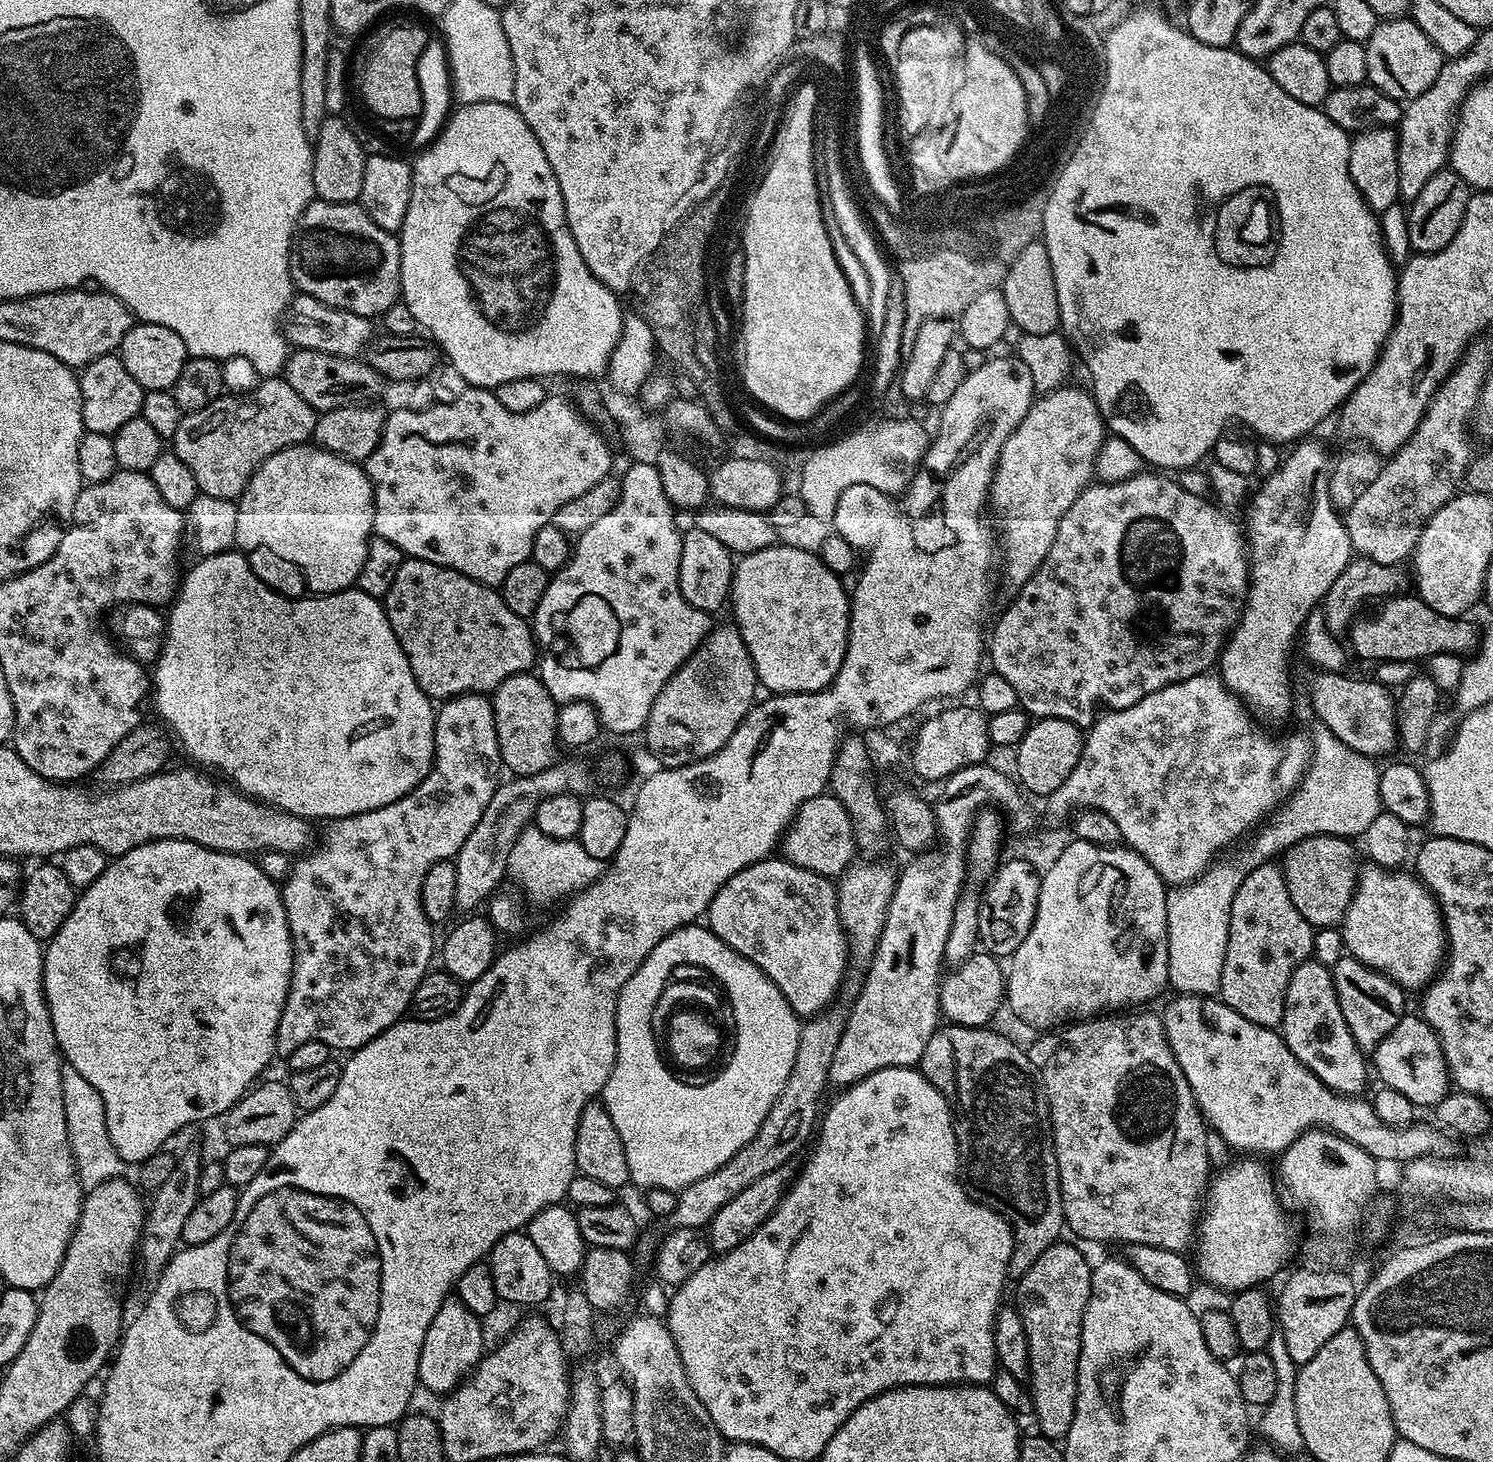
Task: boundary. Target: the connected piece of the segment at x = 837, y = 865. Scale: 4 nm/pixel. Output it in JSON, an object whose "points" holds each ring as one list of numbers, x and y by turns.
{"points":[[821,794,802,802,791,824,785,828,778,848,783,859,789,860,794,866,814,870,814,874,829,878,847,872,858,856,850,814,846,814,846,806,842,806,842,802,831,794]]}

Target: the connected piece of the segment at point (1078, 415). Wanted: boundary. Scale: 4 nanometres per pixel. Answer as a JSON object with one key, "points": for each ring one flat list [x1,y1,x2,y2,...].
{"points":[[1071,386,1055,388,1053,392,1045,392,1033,399,1026,418,1022,418,1014,434,1006,438,992,472,988,504,990,512,992,508,1000,523,1004,576,1013,584,1013,589,1020,589,1036,573,1038,566,1042,566,1050,546,1054,546,1054,534,1058,534,1058,526,1062,523,1066,510,1074,506,1074,498,1078,498,1078,494,1082,494,1093,479,1096,459,1105,439,1106,425,1096,405,1096,397,1091,391,1084,389,1083,392,1082,389]]}

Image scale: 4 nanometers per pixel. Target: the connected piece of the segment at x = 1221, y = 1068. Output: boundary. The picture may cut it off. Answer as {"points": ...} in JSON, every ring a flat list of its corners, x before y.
{"points":[[1176,994,1173,997,1162,1011,1170,1050,1174,1050,1174,1058,1178,1058,1178,1066,1182,1066,1182,1074,1186,1074,1186,1082,1190,1082,1196,1105,1200,1107,1211,1131,1215,1135,1217,1132,1230,1147,1237,1148,1240,1151,1237,1153,1255,1154,1260,1158,1275,1157,1284,1153,1302,1133,1312,1128,1325,1128,1328,1132,1354,1142,1354,1146,1362,1146,1362,1150,1366,1150,1366,1154,1370,1154,1377,1162,1407,1162,1423,1156,1436,1156,1443,1146,1446,1136,1439,1127,1421,1122,1407,1124,1405,1128,1386,1126,1378,1114,1374,1114,1374,1106,1367,1099,1344,1096,1327,1088,1313,1072,1302,1066,1302,1062,1298,1062,1298,1058,1294,1058,1277,1029,1258,1026,1258,1022,1242,1018,1238,1010,1230,1010,1230,1006,1226,1006,1219,998,1187,994]]}

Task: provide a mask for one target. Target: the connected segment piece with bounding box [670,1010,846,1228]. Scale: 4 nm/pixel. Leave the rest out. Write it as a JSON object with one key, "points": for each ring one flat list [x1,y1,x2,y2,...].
{"points":[[825,1010,820,1015,805,1019,801,1023,798,1054,794,1054,794,1066,790,1069,790,1078,786,1078,786,1086,782,1086,782,1094,778,1094,778,1098,774,1098,774,1106,770,1106,758,1134,754,1134,754,1138,750,1143,742,1146,742,1150,738,1150,738,1154,734,1154,734,1158,730,1158,730,1162,718,1166,718,1170,714,1170,714,1174,706,1174,706,1178,698,1178,698,1182,694,1182,689,1188,683,1189,677,1195,676,1205,672,1207,670,1217,671,1223,675,1227,704,1228,712,1221,714,1214,718,1214,718,1210,722,1206,726,1206,726,1202,730,1202,730,1198,735,1198,740,1191,747,1190,751,1184,758,1182,758,1178,770,1174,770,1170,785,1167,789,1163,788,1159,804,1143,807,1145,813,1139,814,1129,817,1127,818,1117,822,1112,822,1101,825,1099,824,1088,829,1087,830,1062,834,1058,834,1050,838,1050,838,1042,842,1038,842,1030,846,1019,843,1011,832,1011]]}

